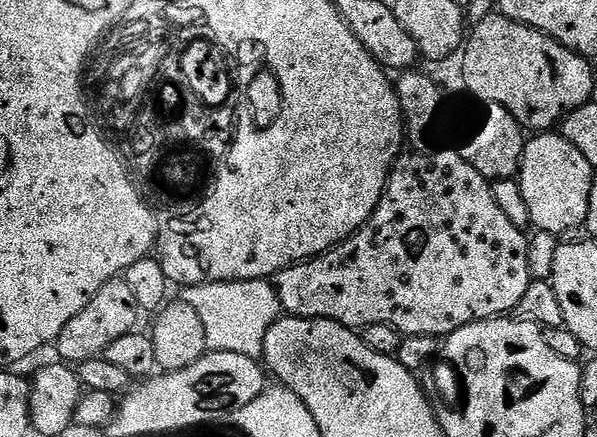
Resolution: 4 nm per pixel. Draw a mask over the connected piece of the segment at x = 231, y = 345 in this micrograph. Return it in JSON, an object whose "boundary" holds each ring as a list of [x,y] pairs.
{"boundary":[[[267,279],[203,283],[183,288],[182,294],[182,302],[190,305],[190,309],[194,309],[194,313],[198,313],[202,321],[208,351],[242,353],[246,357],[259,360],[264,354],[264,342],[270,325],[282,318],[278,293]]]}

